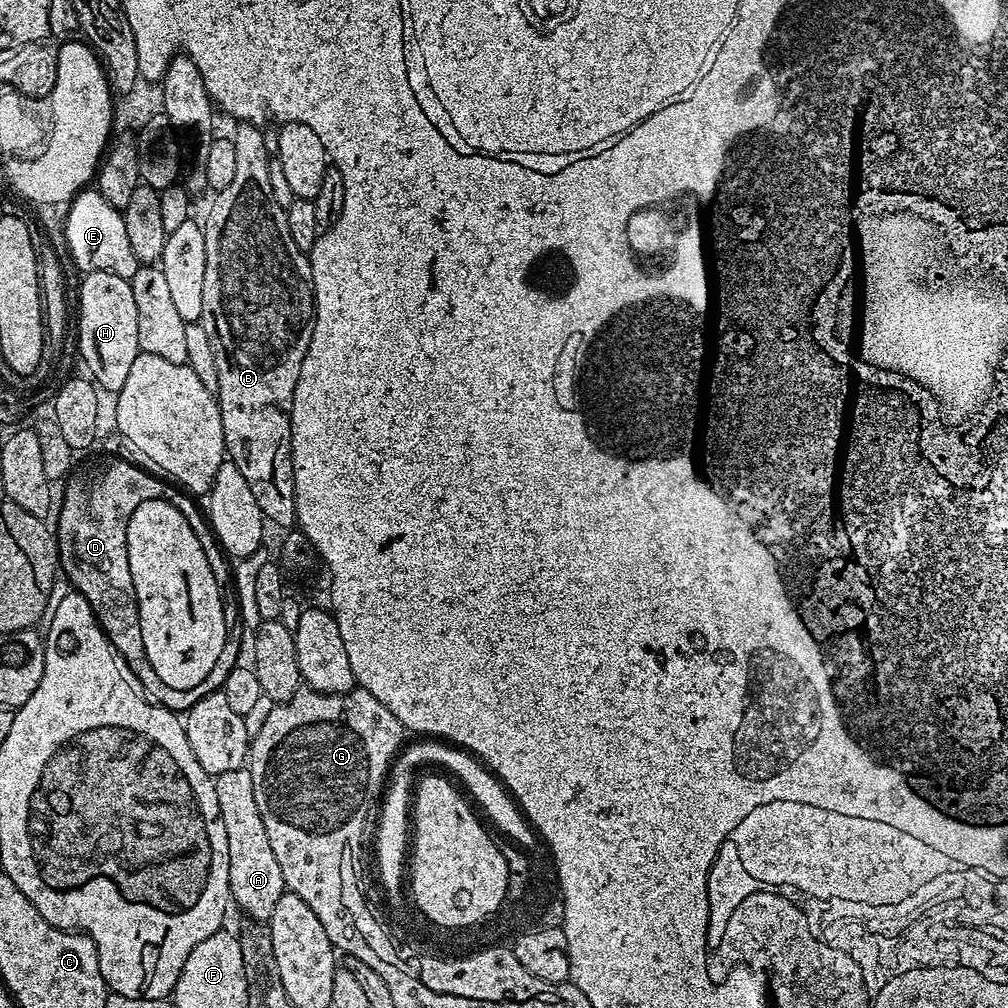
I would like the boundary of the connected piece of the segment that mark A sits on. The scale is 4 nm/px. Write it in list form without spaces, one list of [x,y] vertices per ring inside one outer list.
[[[243,767],[226,770],[226,774],[215,777],[214,783],[218,794],[219,820],[222,826],[226,826],[226,846],[230,850],[231,903],[235,907],[237,904],[248,920],[268,922],[286,889],[278,858],[274,858],[270,838],[266,838],[262,814],[258,814],[258,802],[254,799],[254,778],[247,767]]]

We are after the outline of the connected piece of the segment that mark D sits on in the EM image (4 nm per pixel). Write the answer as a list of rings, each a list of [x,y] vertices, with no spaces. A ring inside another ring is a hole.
[[[116,458],[111,463],[93,480],[76,474],[67,477],[65,500],[54,520],[58,568],[69,585],[76,587],[86,602],[90,602],[90,610],[94,610],[96,616],[132,616],[132,612],[128,612],[128,604],[134,608],[135,600],[125,560],[124,530],[130,526],[134,510],[147,500],[169,500],[174,506],[185,509],[192,520],[197,519],[198,510],[190,507],[192,498],[175,483],[165,482],[159,475],[151,476],[151,471],[130,461]],[[92,588],[104,588],[104,592],[92,592]],[[112,588],[116,588],[116,592],[112,592]],[[92,596],[96,596],[96,600],[104,596],[104,604],[96,604]]]

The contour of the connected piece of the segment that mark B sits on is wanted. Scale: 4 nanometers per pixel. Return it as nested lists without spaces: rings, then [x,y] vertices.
[[[240,124],[236,132],[231,133],[234,142],[236,165],[238,170],[231,180],[230,186],[219,189],[208,208],[208,217],[203,217],[202,227],[206,238],[206,283],[202,285],[202,314],[199,323],[203,324],[206,334],[210,338],[210,346],[214,346],[214,366],[218,366],[218,390],[214,393],[216,404],[222,414],[222,434],[224,435],[224,451],[242,470],[242,478],[250,482],[254,488],[254,498],[262,510],[265,521],[269,525],[277,524],[281,530],[288,530],[296,524],[296,492],[291,486],[284,488],[264,488],[267,484],[280,484],[292,479],[292,403],[294,402],[294,386],[298,386],[298,373],[302,371],[302,358],[306,358],[306,350],[310,346],[310,338],[316,321],[316,299],[312,293],[312,267],[306,252],[299,249],[290,238],[285,208],[274,202],[273,191],[270,186],[270,157],[265,149],[265,139],[259,127],[252,124]]]

